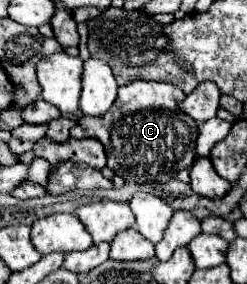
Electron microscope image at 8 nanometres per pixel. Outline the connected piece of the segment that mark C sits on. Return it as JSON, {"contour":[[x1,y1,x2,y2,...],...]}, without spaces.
{"contour":[[133,81,127,87,119,87,117,103,109,113,101,117,83,117,79,125,73,127,71,137,85,139,85,137,97,137,107,151,107,167,115,171,121,179,131,179,137,183,167,183,171,177,177,175,181,169,189,169,197,157,197,123,181,113,179,101,185,99,185,93,177,89,177,85,171,83,153,83,153,81]]}

